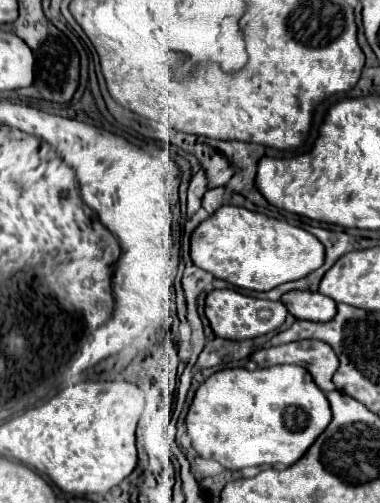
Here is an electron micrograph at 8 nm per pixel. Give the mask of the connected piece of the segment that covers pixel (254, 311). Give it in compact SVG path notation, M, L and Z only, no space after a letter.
M212 290L206 296L204 312L206 312L206 318L210 320L214 334L220 338L228 338L228 340L246 340L246 338L256 338L256 336L268 334L268 332L280 328L288 316L288 310L282 302L250 298L236 290Z

